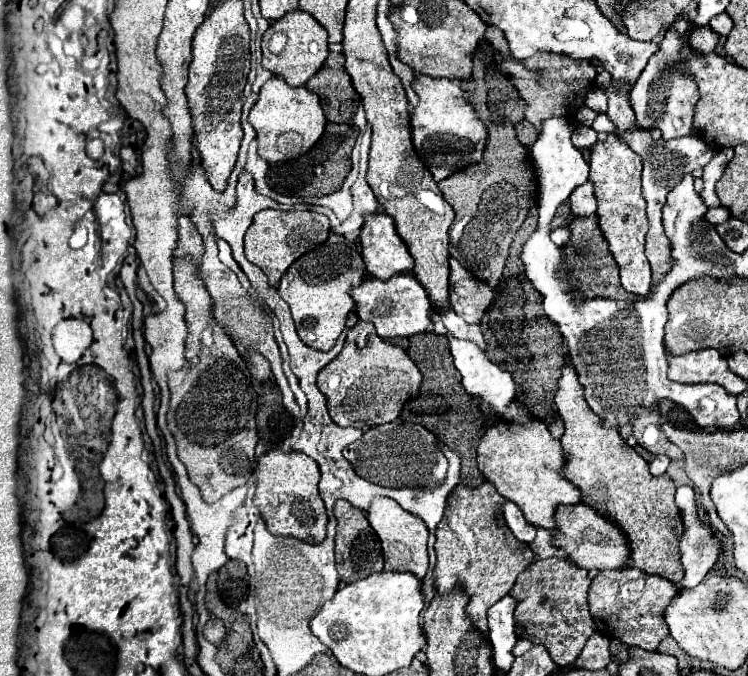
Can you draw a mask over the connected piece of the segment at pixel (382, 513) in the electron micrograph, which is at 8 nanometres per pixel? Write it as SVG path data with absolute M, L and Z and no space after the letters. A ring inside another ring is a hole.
M378 497L378 499L374 499L374 503L368 511L368 521L382 543L384 561L386 561L384 571L410 571L418 579L424 579L424 575L428 571L428 553L426 553L428 529L422 523L422 519L404 511L396 501L386 499L386 497Z

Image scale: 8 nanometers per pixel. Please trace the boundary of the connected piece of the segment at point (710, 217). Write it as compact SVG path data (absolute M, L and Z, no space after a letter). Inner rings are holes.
M716 207L716 209L706 211L706 221L710 225L720 225L720 223L724 223L728 219L730 219L730 211L726 211L724 207Z

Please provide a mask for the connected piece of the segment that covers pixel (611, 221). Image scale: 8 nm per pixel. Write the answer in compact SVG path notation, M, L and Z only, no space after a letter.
M608 135L604 141L596 141L590 147L590 183L594 185L594 197L598 201L598 225L602 229L604 239L608 241L608 249L612 251L618 267L622 287L634 295L650 293L650 263L644 255L644 239L648 233L646 219L646 201L642 197L640 173L642 161L638 153L634 153L626 143L622 143L616 135Z

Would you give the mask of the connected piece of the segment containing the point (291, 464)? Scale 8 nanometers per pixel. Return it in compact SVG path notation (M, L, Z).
M280 447L270 449L258 457L256 477L254 503L272 535L292 535L308 543L320 543L324 539L328 517L318 493L320 467L312 457L298 451L284 453Z

